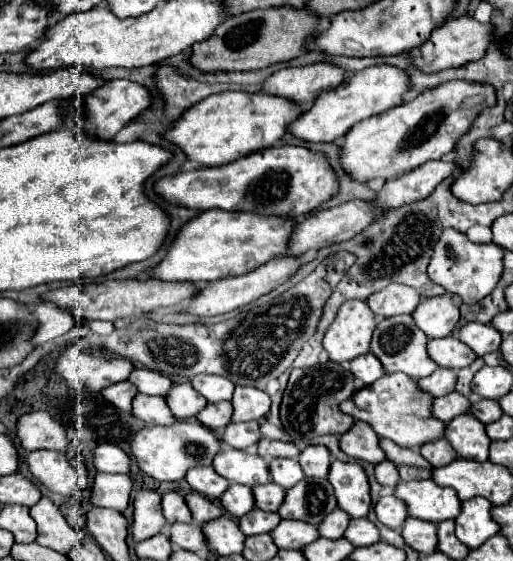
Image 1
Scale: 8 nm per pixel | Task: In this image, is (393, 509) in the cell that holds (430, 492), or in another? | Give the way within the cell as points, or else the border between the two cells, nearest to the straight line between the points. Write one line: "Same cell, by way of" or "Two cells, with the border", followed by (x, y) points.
Two cells, with the border (393, 495), (394, 497), (397, 497), (399, 500), (402, 500), (405, 503), (408, 517)

